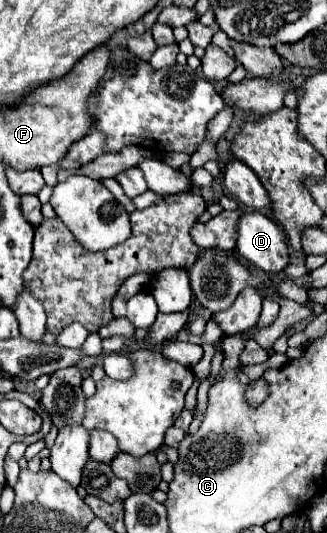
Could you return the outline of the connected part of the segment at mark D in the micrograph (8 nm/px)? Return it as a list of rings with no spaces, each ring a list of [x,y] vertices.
[[[244,214],[238,224],[236,252],[264,272],[284,272],[290,264],[288,244],[278,224],[262,214]]]

